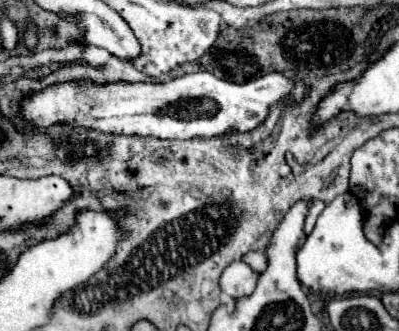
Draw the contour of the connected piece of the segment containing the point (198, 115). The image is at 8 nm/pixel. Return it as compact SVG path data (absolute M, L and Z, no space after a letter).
M207 71L183 75L167 83L107 83L91 85L85 81L61 83L47 87L23 99L23 117L33 127L49 127L59 121L85 125L105 133L119 135L151 135L159 139L193 139L193 137L225 137L231 133L247 133L257 129L275 103L301 103L309 93L303 79L269 73L249 83L229 83Z

